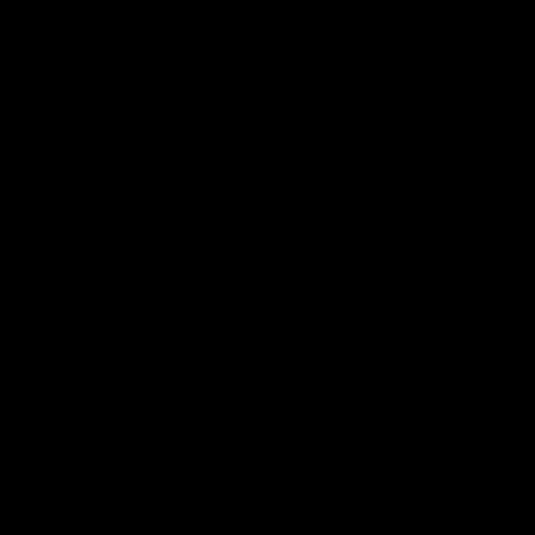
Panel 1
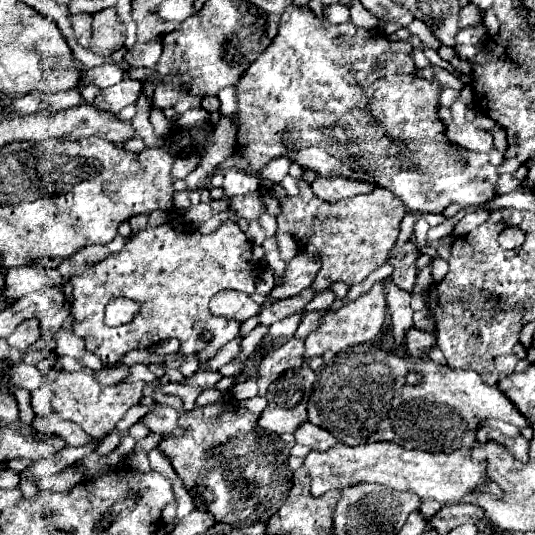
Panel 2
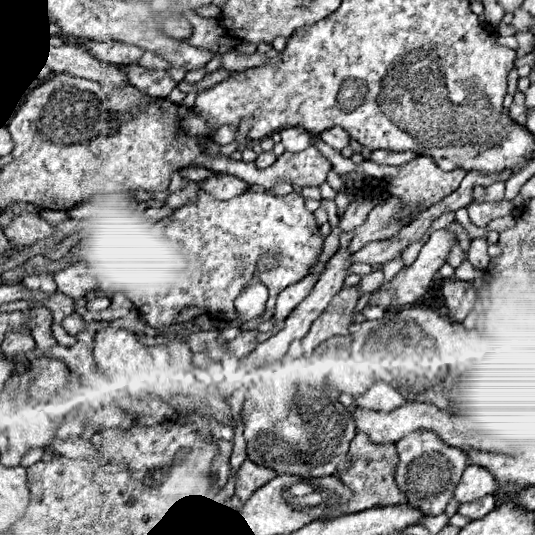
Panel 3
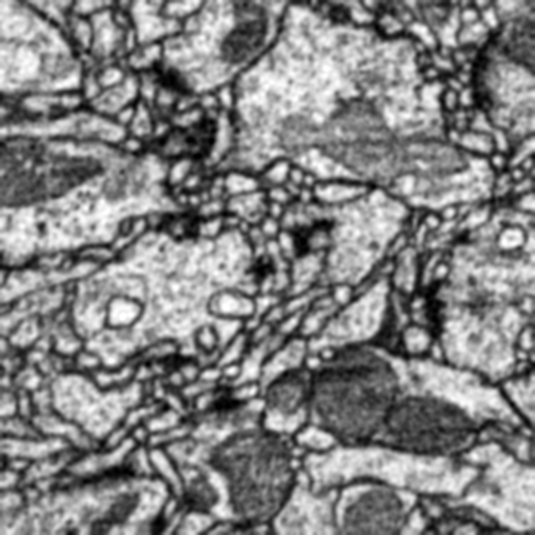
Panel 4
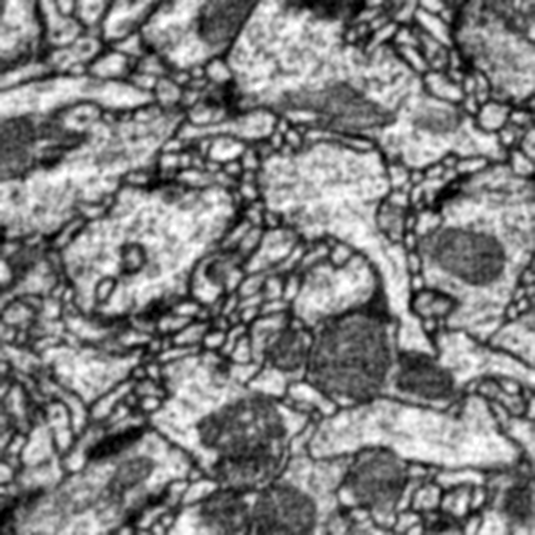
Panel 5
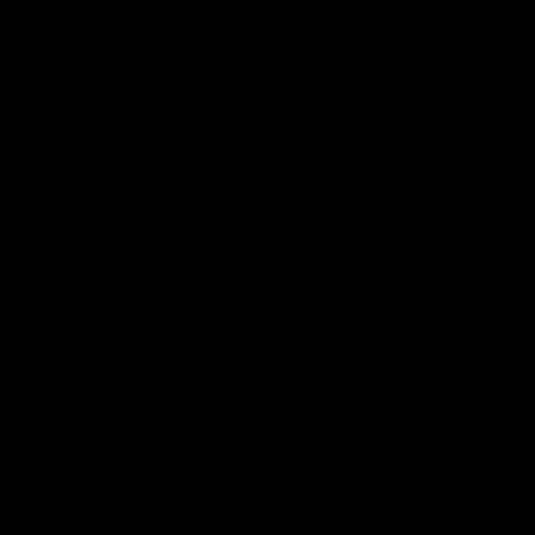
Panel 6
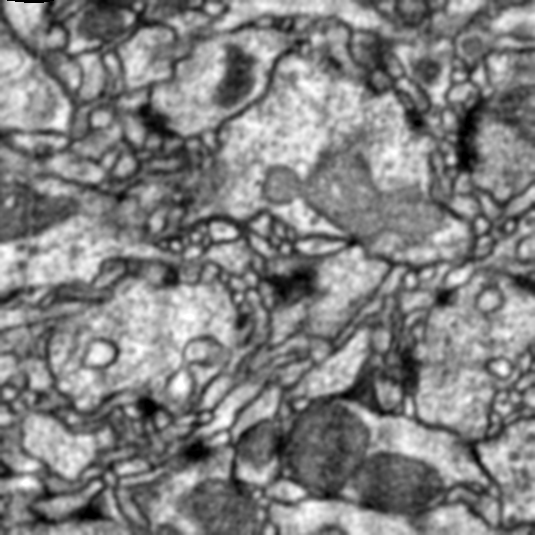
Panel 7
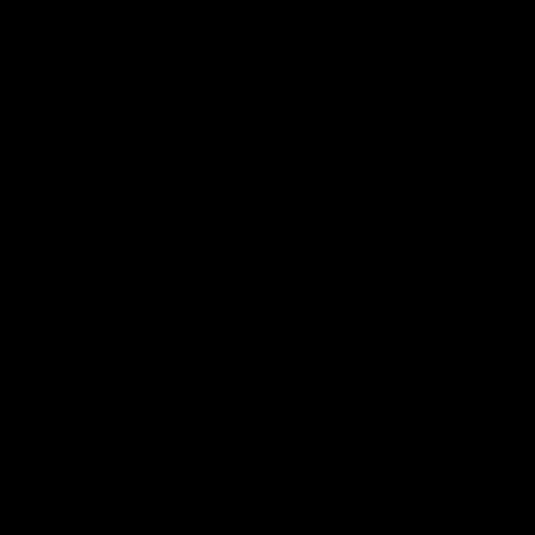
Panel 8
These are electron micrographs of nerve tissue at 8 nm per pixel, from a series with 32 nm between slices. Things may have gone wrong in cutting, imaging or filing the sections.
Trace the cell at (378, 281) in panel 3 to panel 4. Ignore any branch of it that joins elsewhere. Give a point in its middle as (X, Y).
(317, 319)

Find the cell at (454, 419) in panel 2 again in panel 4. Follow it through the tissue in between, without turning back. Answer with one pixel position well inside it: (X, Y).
(373, 395)

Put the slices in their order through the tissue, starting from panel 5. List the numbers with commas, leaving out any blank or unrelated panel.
5, 2, 4, 7, 3

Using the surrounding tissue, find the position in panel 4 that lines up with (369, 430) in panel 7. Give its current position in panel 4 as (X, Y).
(397, 375)

